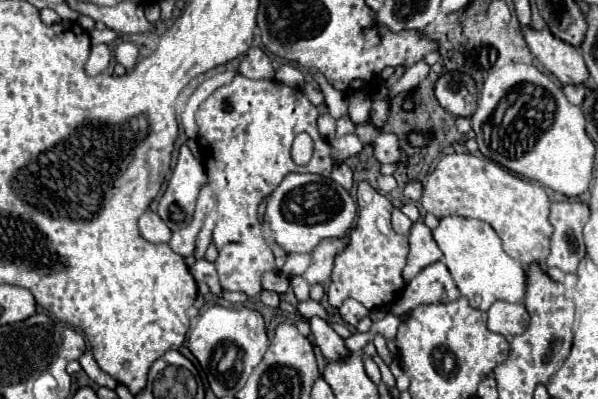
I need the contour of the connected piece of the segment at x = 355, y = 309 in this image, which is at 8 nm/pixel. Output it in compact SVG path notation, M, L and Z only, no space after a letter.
M346 299L346 301L340 305L340 315L342 315L342 319L344 319L348 325L356 327L358 321L368 315L368 309L366 309L362 303L354 301L354 299Z

